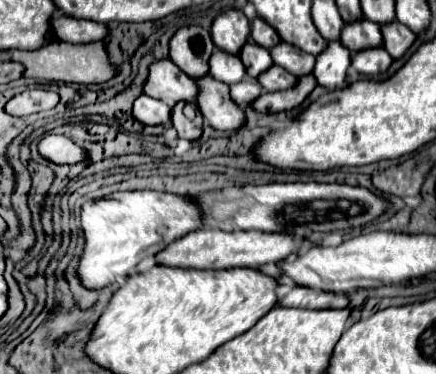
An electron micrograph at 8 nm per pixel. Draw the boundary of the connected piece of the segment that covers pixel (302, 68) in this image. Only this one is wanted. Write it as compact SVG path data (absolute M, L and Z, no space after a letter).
M279 41L277 47L271 47L271 59L275 65L287 69L289 73L293 73L295 77L299 75L307 75L313 71L313 65L315 65L315 57L309 55L309 53L303 53L301 49L293 47L291 43L285 43L285 41Z

